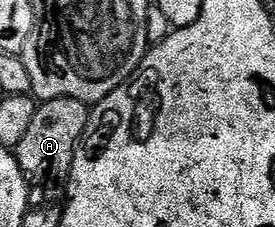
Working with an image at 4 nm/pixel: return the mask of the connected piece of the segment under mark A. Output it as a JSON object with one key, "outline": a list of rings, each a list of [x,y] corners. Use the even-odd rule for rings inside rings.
{"outline":[[[57,98],[51,102],[42,102],[38,106],[36,116],[32,116],[32,124],[24,140],[16,147],[16,157],[22,174],[25,176],[30,188],[30,200],[34,204],[46,204],[51,200],[63,197],[66,183],[70,180],[70,169],[75,152],[78,151],[78,143],[82,141],[82,134],[86,125],[90,123],[90,110],[87,103],[78,102],[75,98]]]}

